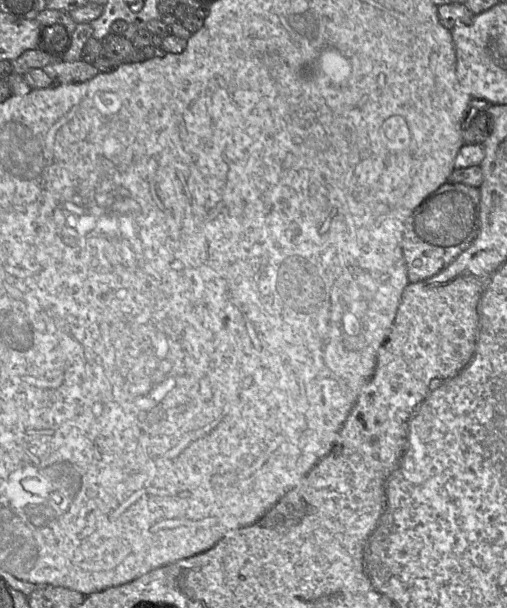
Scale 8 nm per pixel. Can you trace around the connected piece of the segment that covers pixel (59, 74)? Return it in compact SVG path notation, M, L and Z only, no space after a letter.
M82 59L77 61L55 60L42 69L58 85L86 82L99 73L93 64Z

